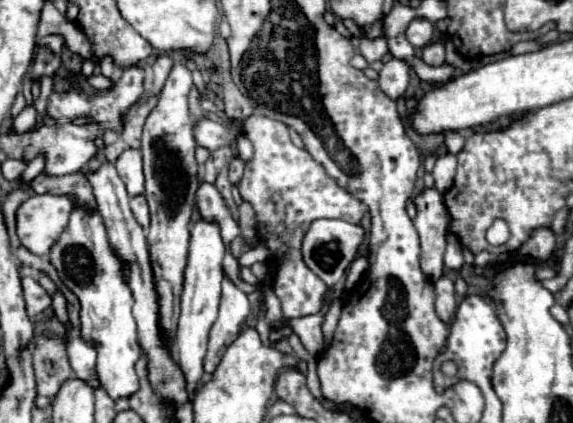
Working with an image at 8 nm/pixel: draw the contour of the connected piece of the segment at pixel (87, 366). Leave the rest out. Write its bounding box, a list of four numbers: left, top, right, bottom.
[67,337,101,389]

